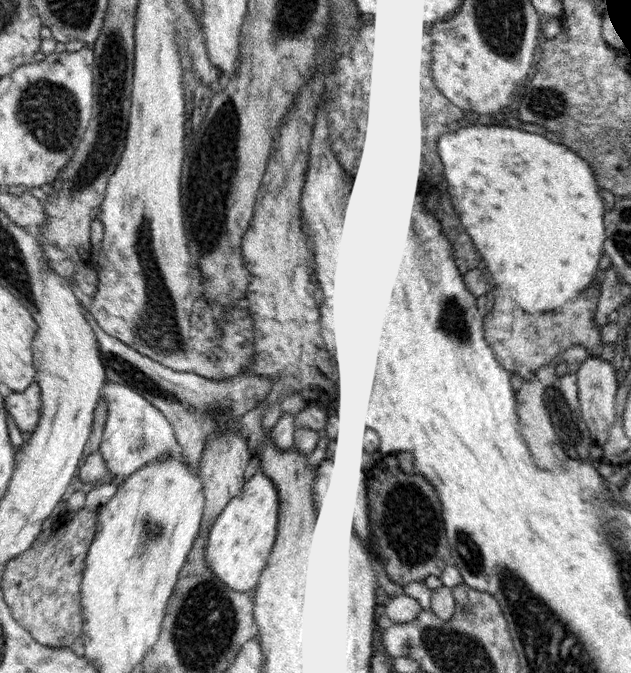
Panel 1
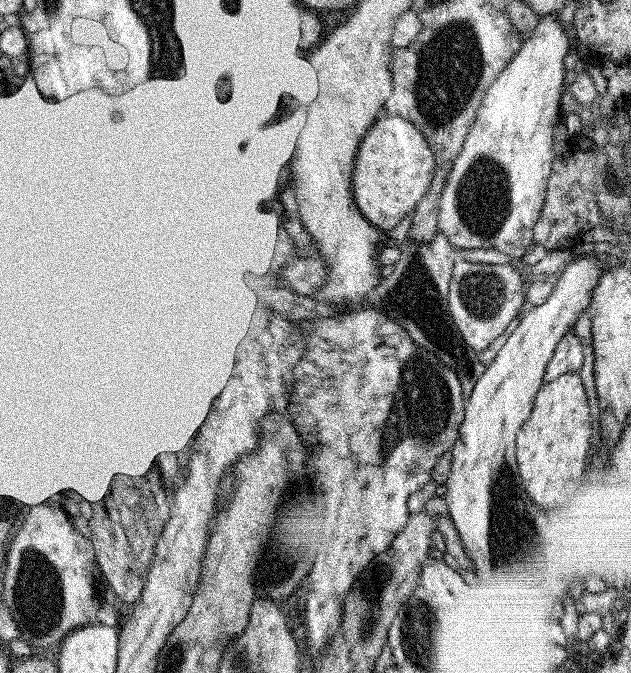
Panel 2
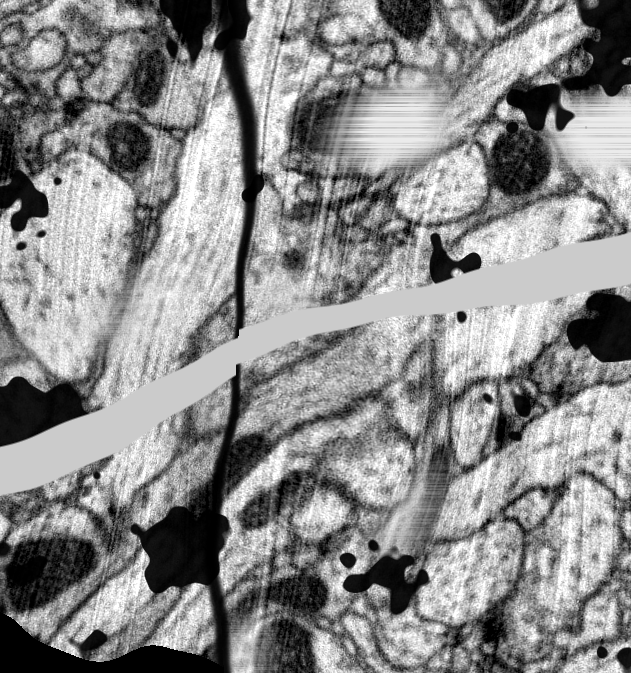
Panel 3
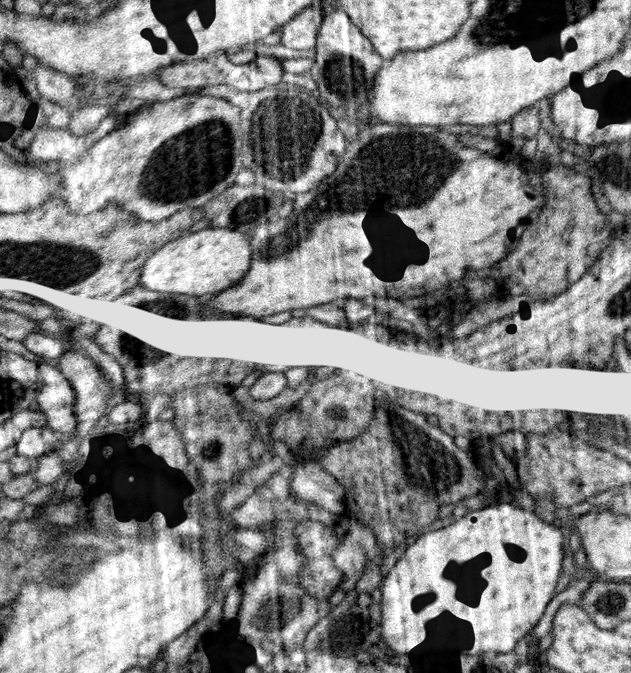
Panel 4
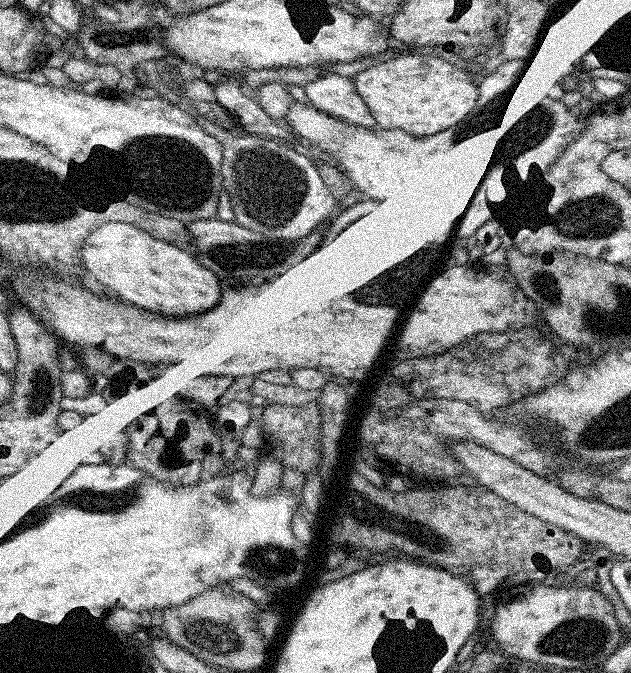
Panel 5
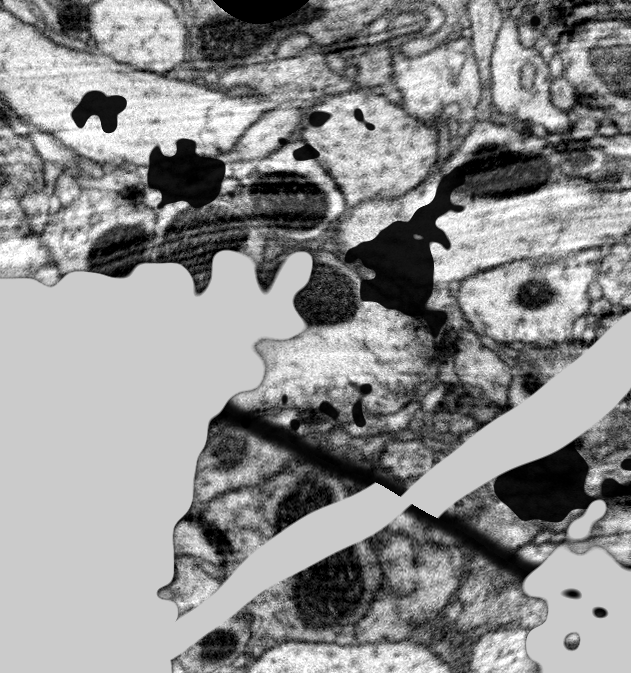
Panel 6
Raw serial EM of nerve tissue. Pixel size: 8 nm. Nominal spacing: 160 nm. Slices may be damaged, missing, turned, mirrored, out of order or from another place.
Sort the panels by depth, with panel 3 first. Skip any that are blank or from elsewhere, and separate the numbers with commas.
3, 1, 2, 5, 4, 6

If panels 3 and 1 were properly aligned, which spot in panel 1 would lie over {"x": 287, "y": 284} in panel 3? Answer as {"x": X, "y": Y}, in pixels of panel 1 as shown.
{"x": 281, "y": 360}

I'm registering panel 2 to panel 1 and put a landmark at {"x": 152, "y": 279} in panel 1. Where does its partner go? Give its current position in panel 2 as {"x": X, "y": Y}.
{"x": 390, "y": 451}

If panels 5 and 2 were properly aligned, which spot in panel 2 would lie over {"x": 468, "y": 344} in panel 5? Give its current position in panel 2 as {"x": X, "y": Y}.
{"x": 311, "y": 502}

